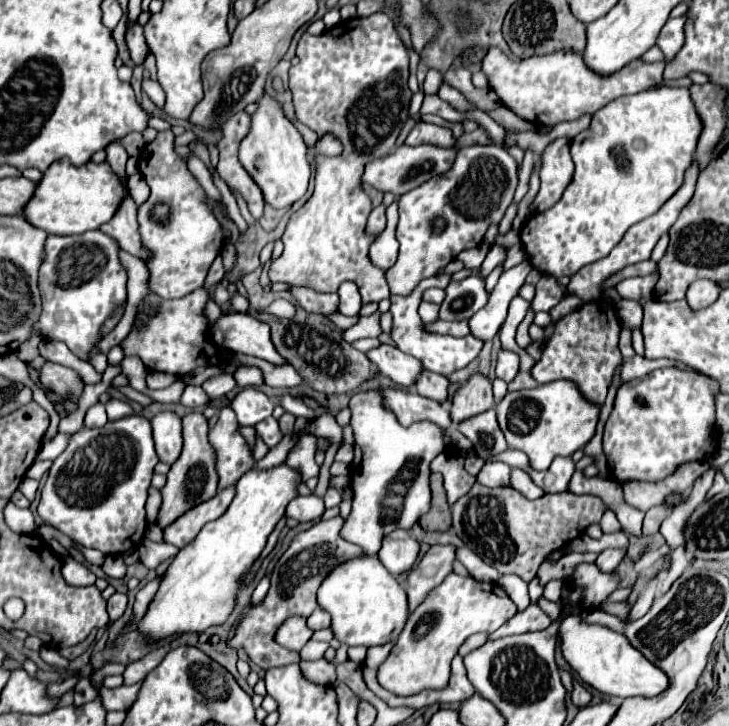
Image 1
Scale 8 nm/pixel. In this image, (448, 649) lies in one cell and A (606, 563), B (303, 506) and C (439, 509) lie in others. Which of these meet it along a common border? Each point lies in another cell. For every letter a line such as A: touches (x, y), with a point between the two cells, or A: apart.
A: apart
B: apart
C: apart

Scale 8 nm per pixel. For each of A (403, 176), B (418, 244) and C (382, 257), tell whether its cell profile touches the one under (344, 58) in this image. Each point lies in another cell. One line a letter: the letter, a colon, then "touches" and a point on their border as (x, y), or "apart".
A: touches (373, 159)
B: touches (387, 283)
C: touches (371, 259)

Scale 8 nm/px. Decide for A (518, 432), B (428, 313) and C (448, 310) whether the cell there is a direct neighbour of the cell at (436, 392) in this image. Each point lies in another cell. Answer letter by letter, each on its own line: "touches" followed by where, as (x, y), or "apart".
A: apart
B: apart
C: apart

